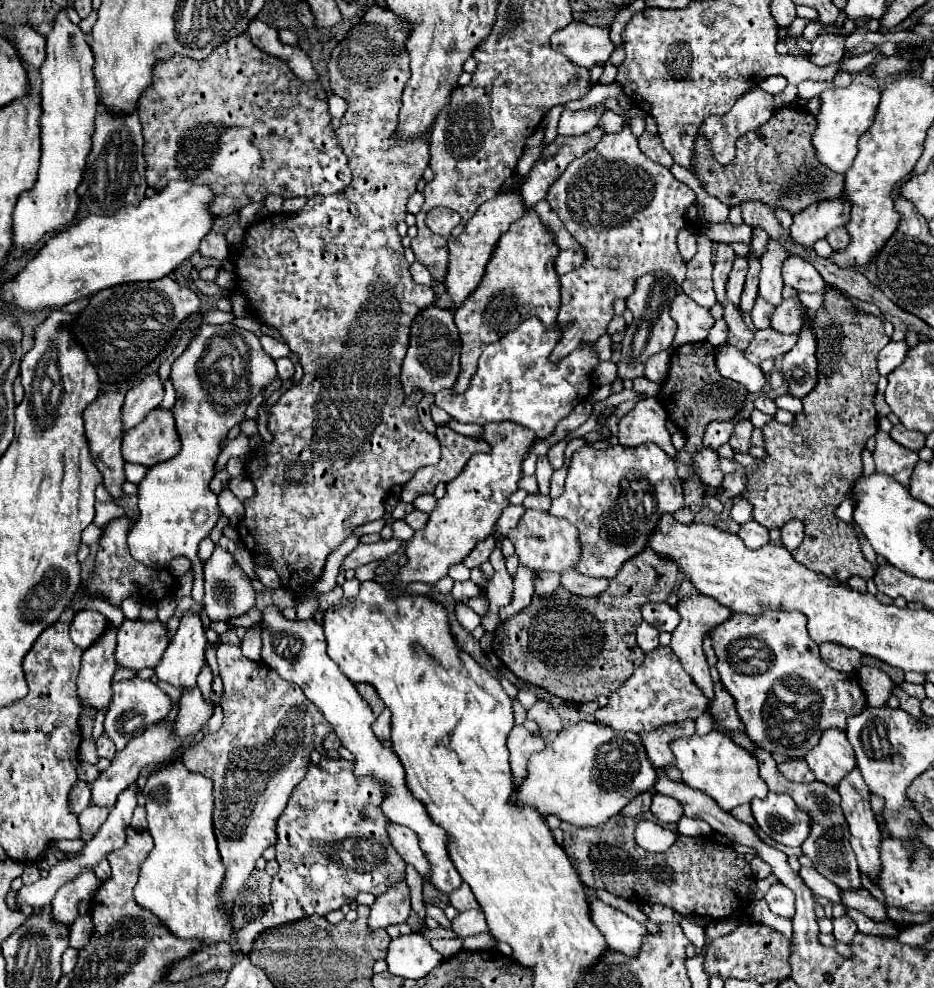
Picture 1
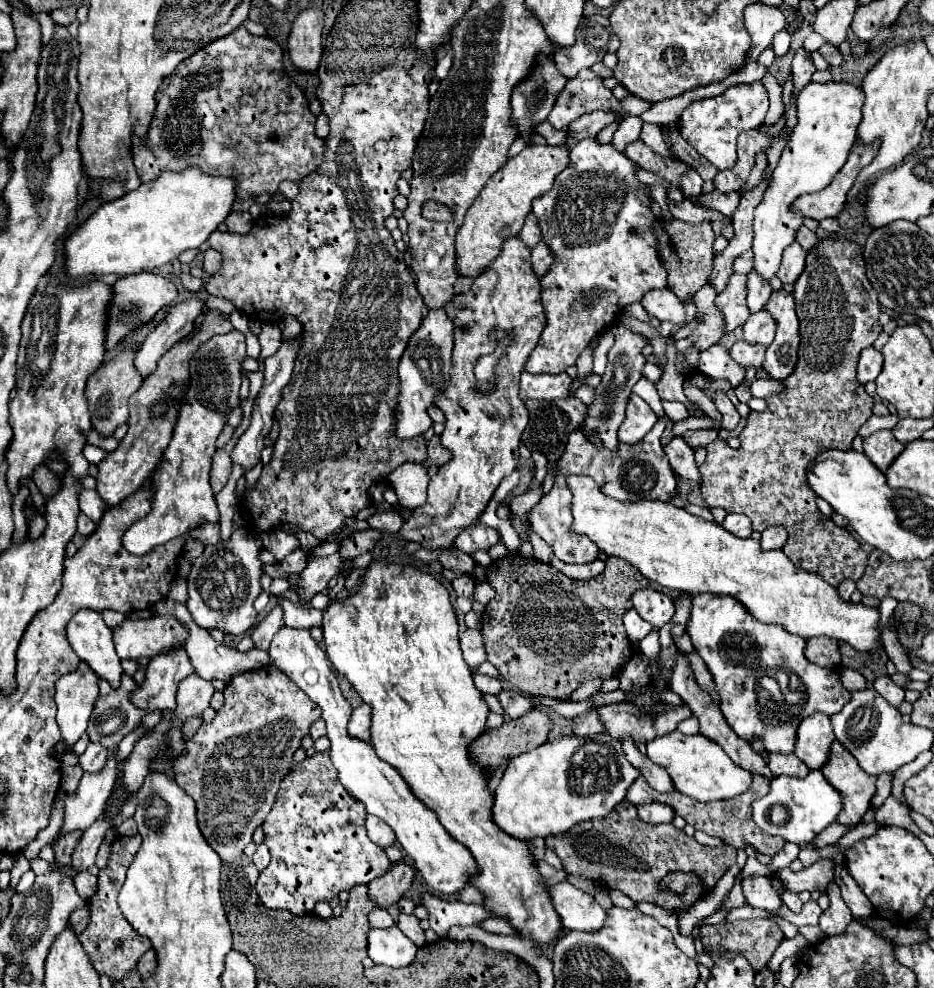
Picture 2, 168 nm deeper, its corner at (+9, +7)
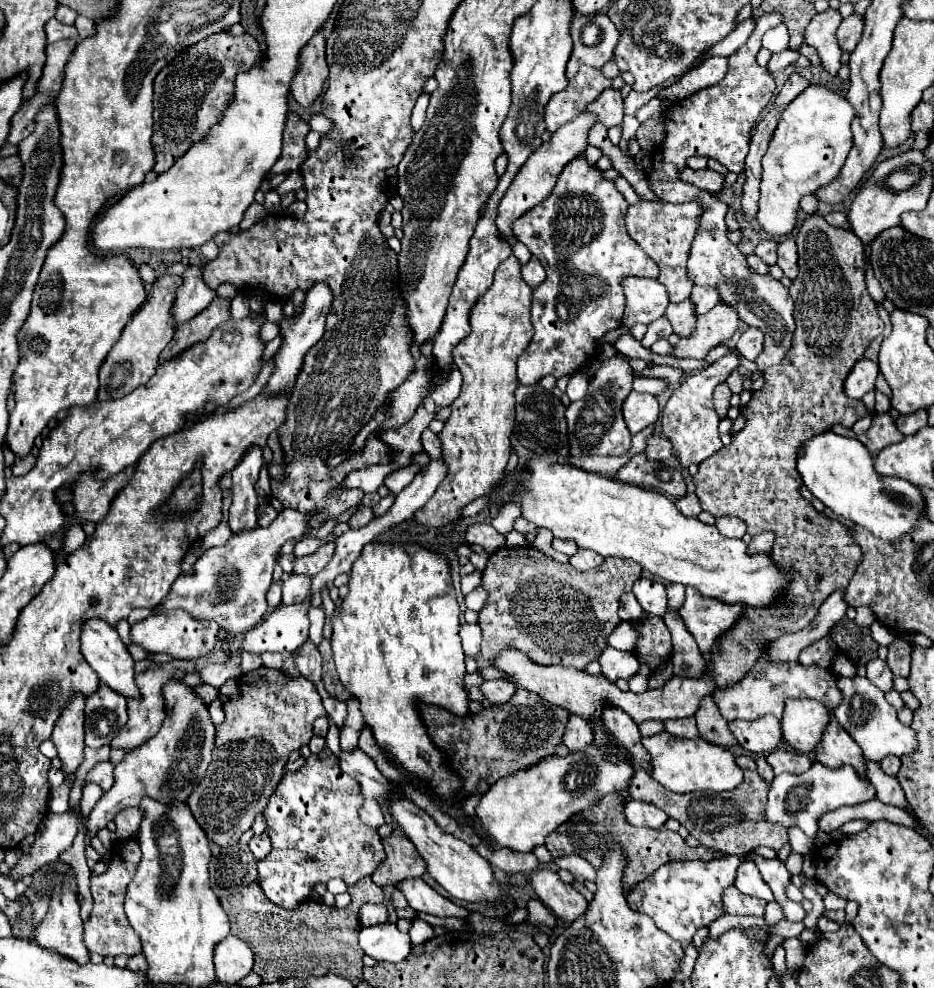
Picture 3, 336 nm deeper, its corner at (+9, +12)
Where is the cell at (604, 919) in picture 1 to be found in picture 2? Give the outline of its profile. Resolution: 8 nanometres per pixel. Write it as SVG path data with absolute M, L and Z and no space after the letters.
M557 883L547 891L565 929L593 933L599 931L599 927L603 927L607 913L585 891L573 887L571 883Z

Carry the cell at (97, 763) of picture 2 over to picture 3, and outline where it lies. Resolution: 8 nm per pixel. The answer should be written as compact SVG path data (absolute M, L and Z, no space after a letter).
M103 760L97 762L89 772L87 772L87 780L95 782L105 790L109 790L113 786L113 762L111 760Z

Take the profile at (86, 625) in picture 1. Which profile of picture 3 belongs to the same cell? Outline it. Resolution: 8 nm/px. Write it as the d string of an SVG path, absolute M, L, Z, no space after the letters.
M89 618L83 622L83 628L81 628L81 654L83 658L87 660L87 664L97 672L99 680L103 684L107 684L111 690L123 694L123 696L131 696L131 698L137 698L139 696L139 690L133 682L133 676L135 676L135 670L133 670L133 664L135 660L129 656L127 652L127 646L123 644L123 640L119 638L119 634L115 632L115 628L111 628L111 624L99 620L99 618Z

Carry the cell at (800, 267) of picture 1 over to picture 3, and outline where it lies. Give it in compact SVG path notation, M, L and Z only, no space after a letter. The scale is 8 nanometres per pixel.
M783 238L779 240L779 248L777 248L777 264L781 266L783 274L787 278L795 278L797 276L797 246L793 238Z

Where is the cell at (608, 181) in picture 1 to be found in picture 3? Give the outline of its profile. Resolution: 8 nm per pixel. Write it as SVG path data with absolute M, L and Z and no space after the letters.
M585 154L575 156L575 158L565 166L565 170L563 170L563 172L559 174L559 178L557 178L557 184L555 184L553 192L545 198L545 202L541 202L539 206L527 210L519 220L515 220L515 224L513 224L513 234L515 234L515 238L519 238L519 240L531 250L533 256L539 256L539 258L541 258L543 268L545 268L545 272L547 272L545 280L533 290L531 322L533 322L533 328L535 328L535 336L533 336L529 348L527 348L527 350L523 352L523 356L519 356L519 360L517 360L517 376L519 376L519 382L531 386L531 384L535 384L541 376L551 374L551 376L555 376L555 378L561 378L561 376L565 376L565 374L571 374L571 372L579 370L583 364L587 364L587 360L593 356L595 342L597 342L607 330L618 328L619 322L621 322L621 318L623 318L625 294L623 294L621 280L627 278L627 276L637 276L637 278L657 278L657 276L659 276L659 268L657 268L657 264L653 262L653 258L649 258L649 256L643 252L643 248L641 248L641 246L629 236L629 232L627 232L627 228L625 228L625 198L623 198L623 194L617 190L617 186L615 186L613 180L609 180L609 178L603 176L603 170L599 170L597 164L589 164L589 162L587 162Z

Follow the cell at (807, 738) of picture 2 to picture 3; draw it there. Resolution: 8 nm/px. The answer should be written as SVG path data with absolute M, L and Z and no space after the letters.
M787 700L783 712L783 738L797 752L809 754L821 742L831 714L815 700Z

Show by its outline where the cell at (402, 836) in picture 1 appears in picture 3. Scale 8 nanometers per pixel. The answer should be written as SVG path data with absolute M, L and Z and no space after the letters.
M365 802L363 808L359 810L359 816L361 816L363 824L367 824L369 828L375 828L375 830L385 824L385 816L377 802Z

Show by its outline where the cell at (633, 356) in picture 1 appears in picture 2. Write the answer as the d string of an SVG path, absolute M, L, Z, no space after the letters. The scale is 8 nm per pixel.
M621 325L613 327L613 335L615 335L615 345L609 351L607 369L601 377L601 383L595 387L595 399L587 405L587 415L583 421L583 435L599 437L603 447L609 451L615 451L615 447L619 447L617 429L623 423L623 415L625 415L631 389L641 379L641 369L645 365L645 357L641 355L641 349L647 345L647 341L641 335L635 335Z

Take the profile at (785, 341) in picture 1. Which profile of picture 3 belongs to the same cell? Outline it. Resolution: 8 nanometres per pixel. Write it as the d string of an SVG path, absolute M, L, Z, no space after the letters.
M731 350L727 356L713 362L711 368L705 368L703 372L697 372L697 374L689 376L685 382L681 382L681 386L667 400L667 404L663 408L663 416L661 416L661 426L663 426L663 434L671 440L673 450L683 468L687 468L693 462L701 464L705 458L709 458L711 454L721 450L723 444L719 440L719 432L717 432L719 416L715 414L711 394L713 394L715 386L725 382L725 378L739 366L739 358L741 358L741 354L737 350Z

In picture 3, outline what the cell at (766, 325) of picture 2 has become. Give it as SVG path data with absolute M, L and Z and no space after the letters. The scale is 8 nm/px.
M749 326L743 334L741 334L741 338L739 338L739 342L737 342L737 350L743 354L743 358L747 358L747 360L755 360L757 356L759 356L759 352L763 350L763 332L759 330L759 328L755 328L755 326Z

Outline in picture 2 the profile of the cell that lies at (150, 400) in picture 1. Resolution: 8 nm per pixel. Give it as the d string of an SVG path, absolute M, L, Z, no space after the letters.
M187 299L169 307L165 319L147 335L135 359L135 365L143 377L155 371L157 361L163 353L167 353L177 341L193 331L195 319L203 313L203 309L205 303L201 299Z

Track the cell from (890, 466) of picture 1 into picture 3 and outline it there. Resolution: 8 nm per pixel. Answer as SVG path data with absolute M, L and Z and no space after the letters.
M875 414L875 420L873 420L871 428L865 434L857 436L857 440L863 442L865 448L875 456L883 448L887 448L889 444L901 442L903 434L897 430L897 426L895 426L895 422L891 420L889 414Z

